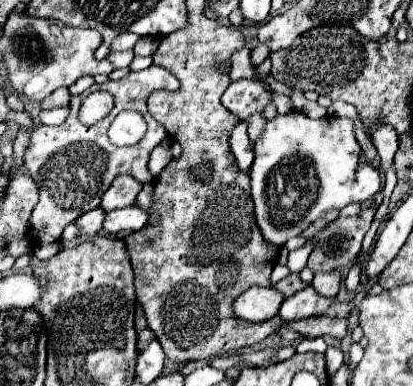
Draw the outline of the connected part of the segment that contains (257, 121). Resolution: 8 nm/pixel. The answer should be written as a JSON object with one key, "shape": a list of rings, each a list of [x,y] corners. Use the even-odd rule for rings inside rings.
{"shape":[[[255,113],[255,115],[251,115],[249,119],[251,119],[251,121],[247,121],[247,123],[249,123],[249,139],[255,141],[255,139],[261,135],[263,127],[265,127],[265,117],[263,117],[261,113]]]}

